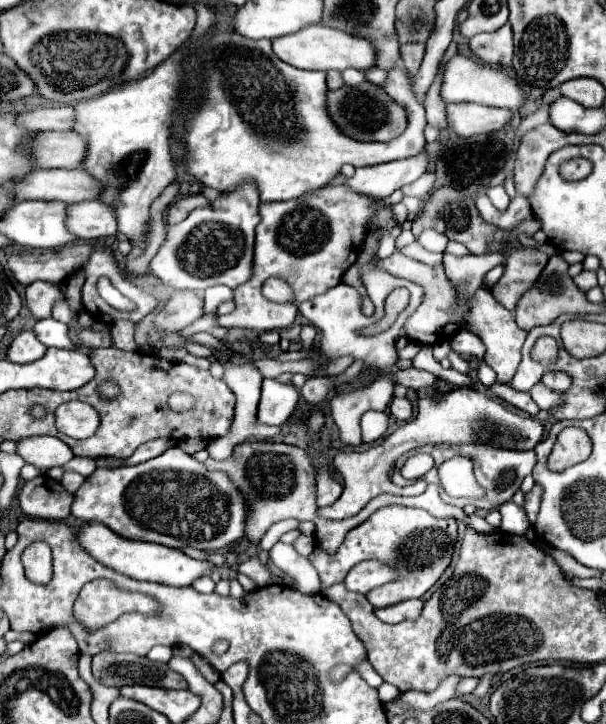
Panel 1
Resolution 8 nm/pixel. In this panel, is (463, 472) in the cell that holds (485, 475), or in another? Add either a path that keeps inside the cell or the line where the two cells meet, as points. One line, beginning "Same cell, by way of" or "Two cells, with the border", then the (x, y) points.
Two cells, with the border (441, 490), (454, 498), (482, 499), (485, 497), (485, 491), (479, 487), (475, 479), (474, 464), (472, 464), (470, 458), (466, 457)

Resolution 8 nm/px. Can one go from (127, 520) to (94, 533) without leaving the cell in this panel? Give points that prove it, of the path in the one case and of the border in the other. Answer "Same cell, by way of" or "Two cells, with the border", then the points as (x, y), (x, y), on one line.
Two cells, with the border (84, 523), (99, 522), (104, 526), (108, 526), (116, 534), (130, 540), (163, 544), (170, 548), (182, 549)

